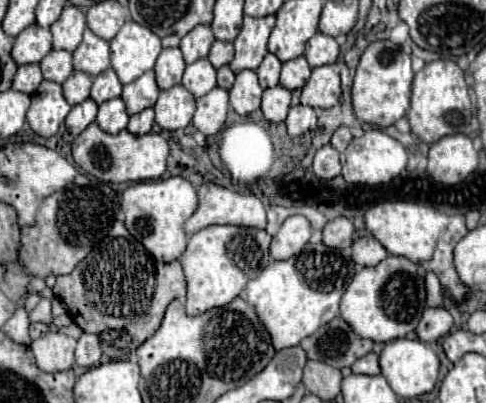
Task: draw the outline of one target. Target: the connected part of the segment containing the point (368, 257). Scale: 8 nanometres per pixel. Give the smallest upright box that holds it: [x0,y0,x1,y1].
[352,236,388,266]

